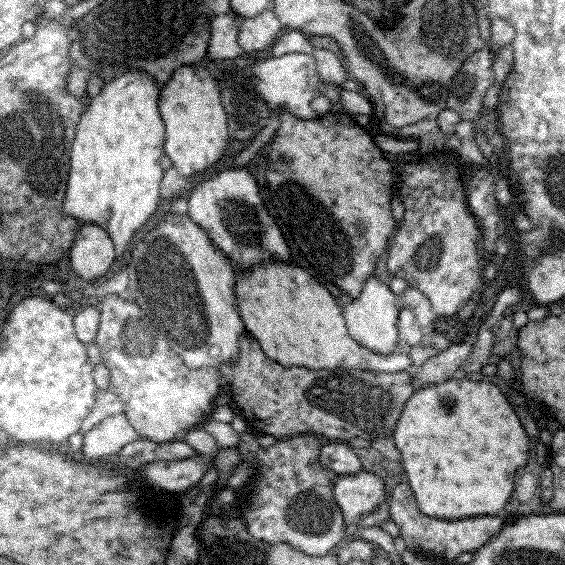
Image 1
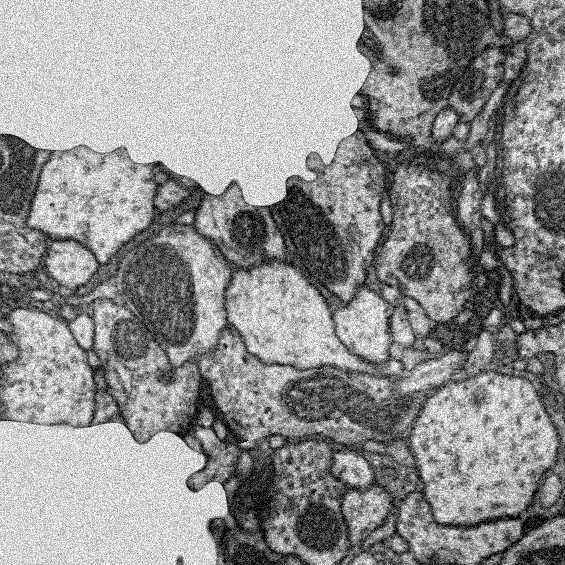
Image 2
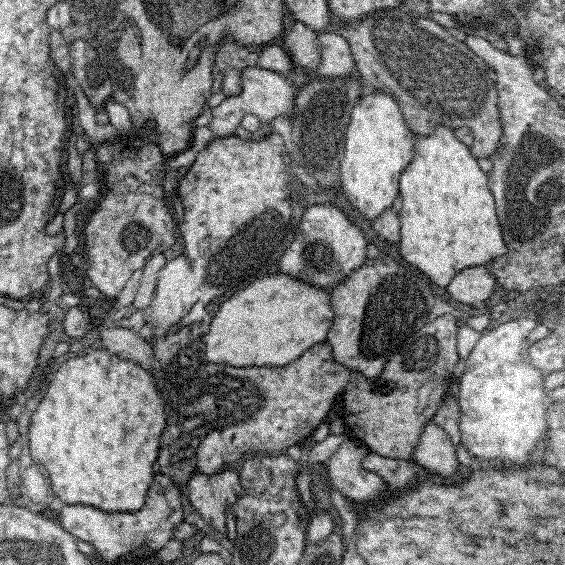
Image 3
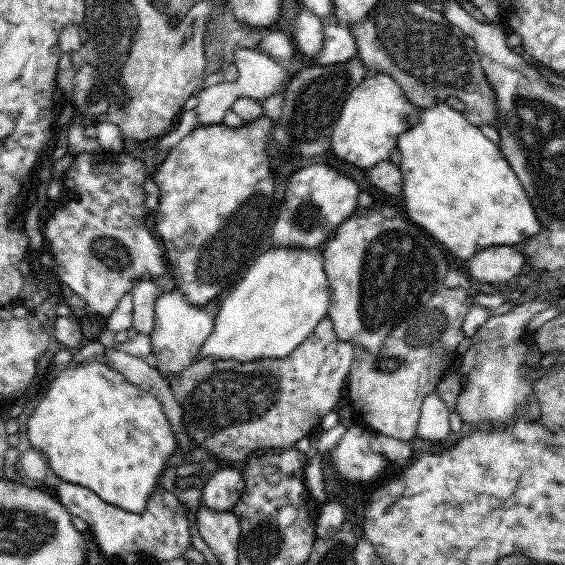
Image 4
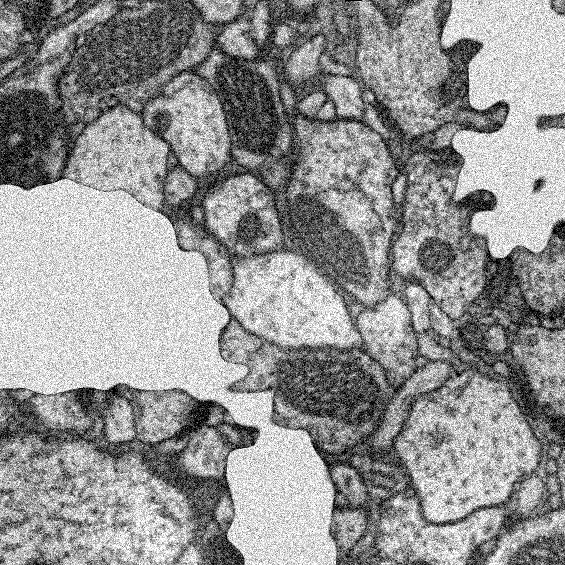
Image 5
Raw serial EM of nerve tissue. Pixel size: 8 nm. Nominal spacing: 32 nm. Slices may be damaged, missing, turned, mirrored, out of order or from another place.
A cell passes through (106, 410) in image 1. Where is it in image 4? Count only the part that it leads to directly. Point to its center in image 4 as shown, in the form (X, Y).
(449, 386)

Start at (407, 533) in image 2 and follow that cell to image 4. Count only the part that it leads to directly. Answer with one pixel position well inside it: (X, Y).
(134, 539)

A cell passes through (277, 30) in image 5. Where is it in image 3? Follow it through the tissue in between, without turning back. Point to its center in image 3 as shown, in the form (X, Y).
(274, 58)

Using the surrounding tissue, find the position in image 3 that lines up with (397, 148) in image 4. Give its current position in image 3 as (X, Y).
(400, 191)

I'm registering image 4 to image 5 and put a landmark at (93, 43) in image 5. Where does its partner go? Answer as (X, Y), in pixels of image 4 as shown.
(461, 46)

